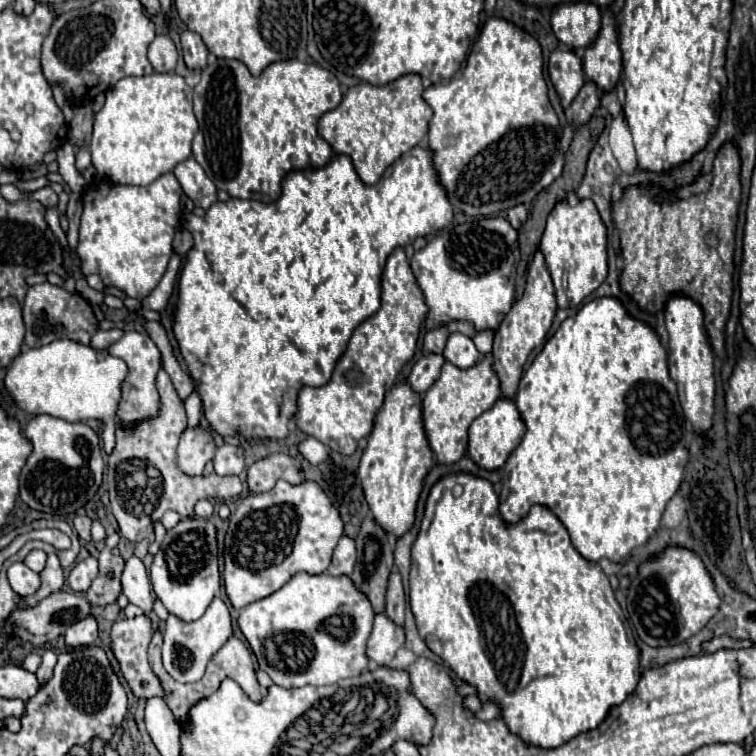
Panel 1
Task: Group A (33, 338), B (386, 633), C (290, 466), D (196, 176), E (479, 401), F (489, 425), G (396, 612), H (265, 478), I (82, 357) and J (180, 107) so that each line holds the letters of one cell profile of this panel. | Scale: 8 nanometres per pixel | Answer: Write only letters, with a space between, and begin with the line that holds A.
A
B
C H
D
E
F
G
I
J

